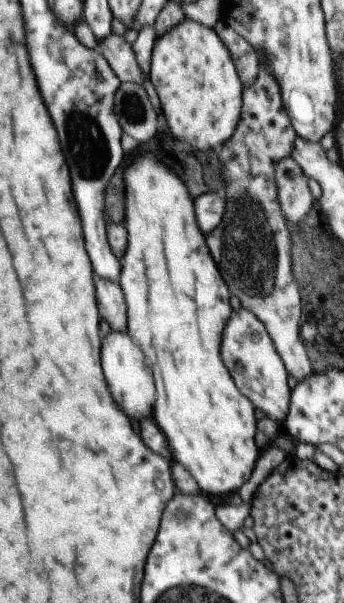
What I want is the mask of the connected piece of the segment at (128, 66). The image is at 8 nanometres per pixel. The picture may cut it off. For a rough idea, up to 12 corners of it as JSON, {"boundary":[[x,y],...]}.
{"boundary":[[114,33],[96,42],[121,83],[144,80],[131,45]]}

